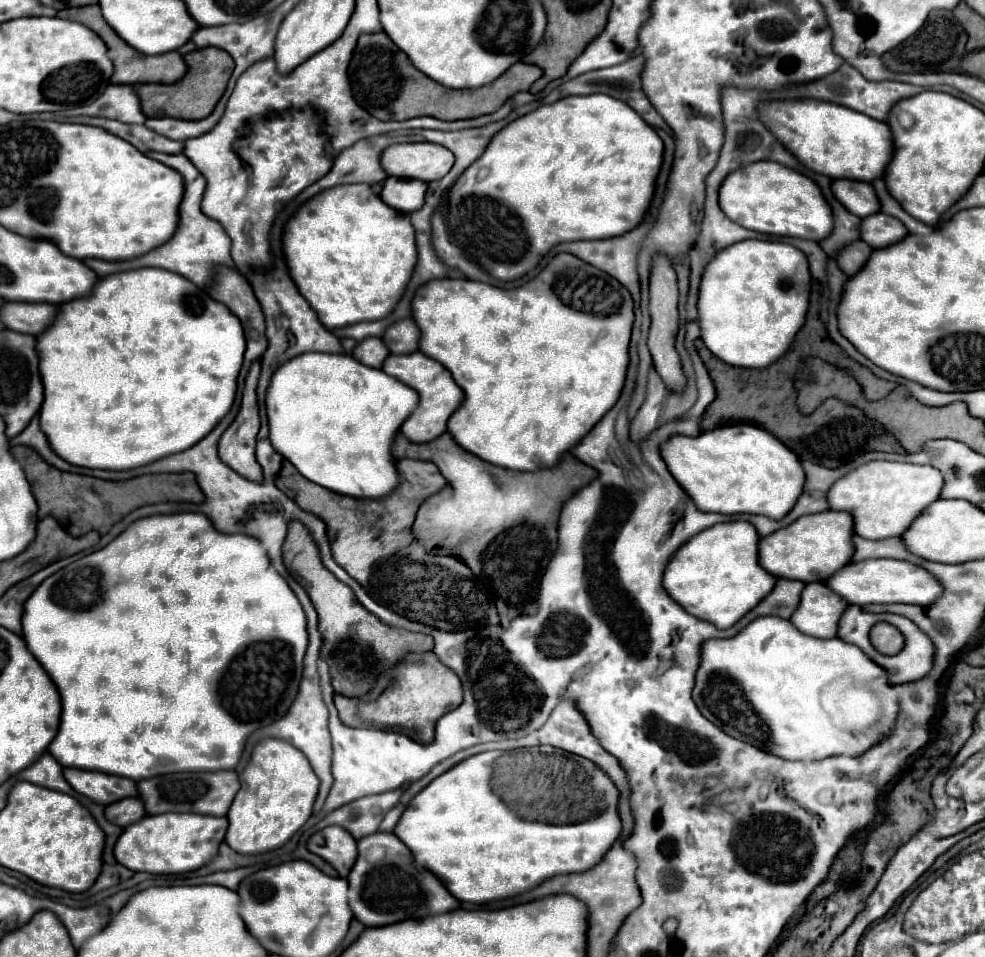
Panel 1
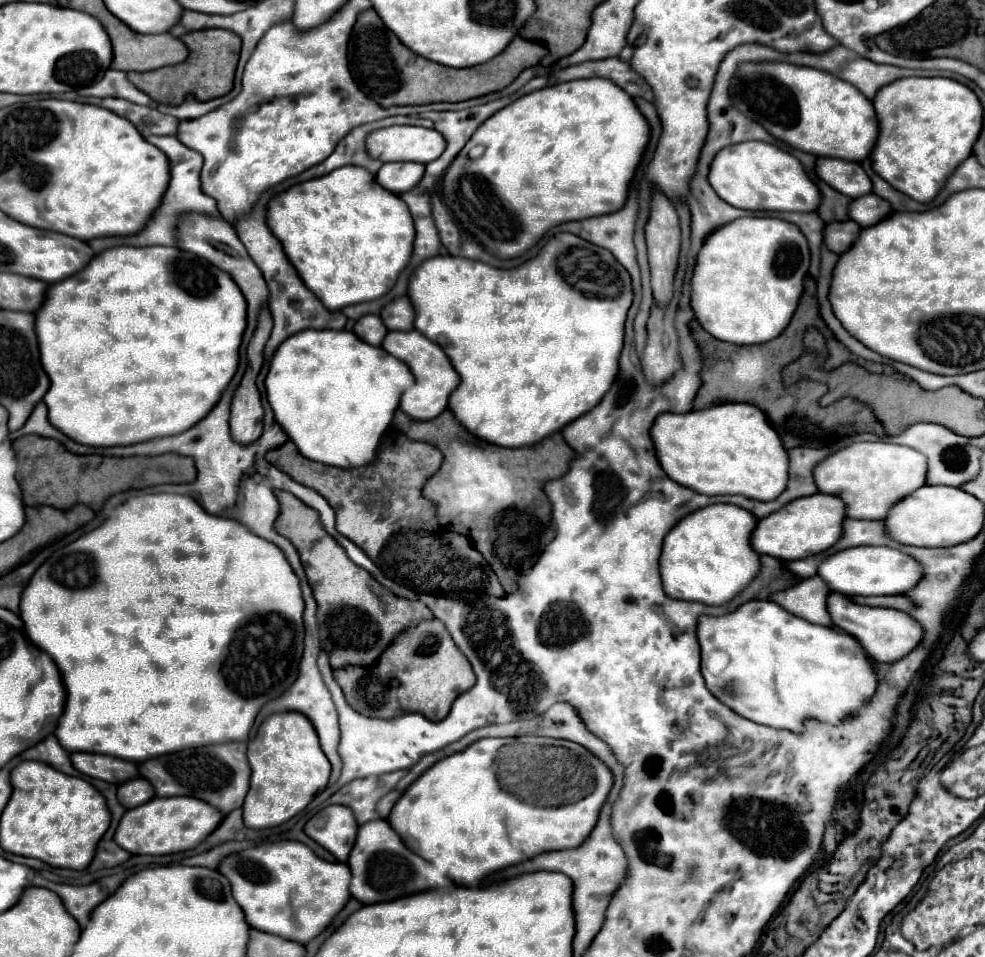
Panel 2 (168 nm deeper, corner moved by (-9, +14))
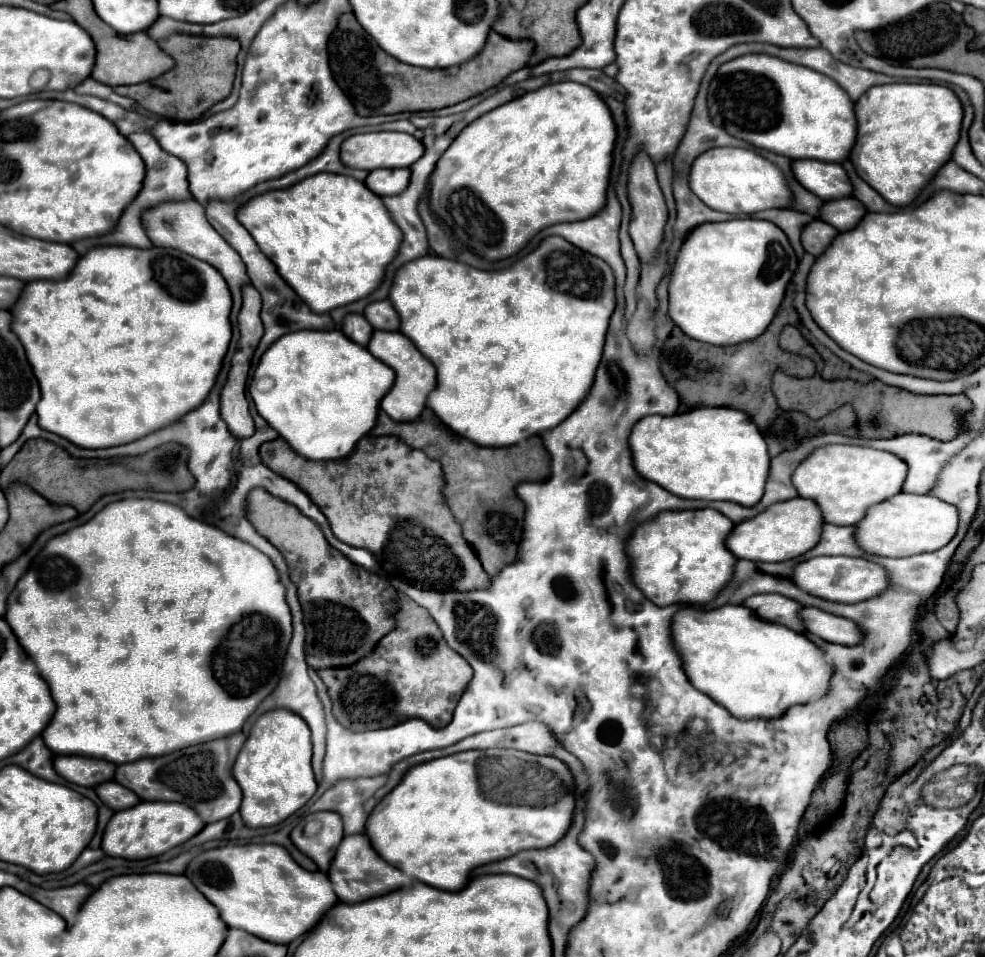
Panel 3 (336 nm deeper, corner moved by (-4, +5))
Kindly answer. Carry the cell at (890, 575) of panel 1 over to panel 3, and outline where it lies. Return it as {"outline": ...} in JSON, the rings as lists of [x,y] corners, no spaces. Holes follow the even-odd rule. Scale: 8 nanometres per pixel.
{"outline":[[[814,557],[808,561],[802,561],[794,567],[792,581],[808,591],[810,595],[838,601],[838,603],[858,603],[858,601],[868,601],[882,591],[886,591],[888,583],[888,573],[882,565],[862,559],[862,557]]]}

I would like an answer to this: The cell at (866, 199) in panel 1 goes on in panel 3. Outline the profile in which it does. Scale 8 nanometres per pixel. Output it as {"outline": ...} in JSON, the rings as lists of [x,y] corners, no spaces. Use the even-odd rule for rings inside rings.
{"outline":[[[792,161],[794,177],[822,201],[852,197],[852,183],[838,163],[822,161]]]}

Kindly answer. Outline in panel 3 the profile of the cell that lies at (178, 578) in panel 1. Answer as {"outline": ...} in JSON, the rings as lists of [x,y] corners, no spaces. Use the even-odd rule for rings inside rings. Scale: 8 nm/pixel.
{"outline":[[[124,499],[106,505],[88,523],[54,537],[40,555],[30,563],[30,569],[18,581],[16,589],[12,591],[12,601],[8,597],[8,611],[4,619],[10,621],[18,643],[26,649],[34,663],[40,663],[40,673],[48,681],[56,701],[56,717],[42,733],[44,743],[54,755],[82,755],[104,759],[114,765],[162,757],[190,745],[208,743],[242,731],[246,719],[276,689],[282,671],[282,659],[292,639],[292,615],[286,603],[286,587],[280,581],[278,569],[272,565],[270,557],[252,545],[188,517],[184,509],[172,503],[152,499]]]}

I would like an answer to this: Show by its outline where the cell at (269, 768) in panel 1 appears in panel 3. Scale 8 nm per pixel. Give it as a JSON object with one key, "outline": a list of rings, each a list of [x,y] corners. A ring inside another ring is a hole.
{"outline":[[[274,709],[256,719],[250,737],[234,763],[234,777],[244,793],[240,815],[246,827],[278,825],[306,805],[318,789],[310,759],[310,729],[306,729],[306,723],[296,713]]]}

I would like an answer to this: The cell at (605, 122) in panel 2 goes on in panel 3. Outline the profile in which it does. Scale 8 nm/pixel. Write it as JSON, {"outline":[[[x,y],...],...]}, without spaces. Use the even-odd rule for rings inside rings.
{"outline":[[[564,81],[528,91],[478,117],[454,139],[430,177],[430,207],[476,255],[502,261],[520,253],[540,229],[562,221],[584,221],[606,207],[616,137],[608,105],[588,85]]]}

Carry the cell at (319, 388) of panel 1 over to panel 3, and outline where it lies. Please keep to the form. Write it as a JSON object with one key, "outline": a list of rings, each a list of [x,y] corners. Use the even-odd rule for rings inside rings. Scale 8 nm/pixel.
{"outline":[[[298,331],[280,337],[262,355],[252,383],[250,395],[258,413],[280,433],[282,439],[302,457],[310,461],[336,461],[352,455],[360,439],[364,439],[378,421],[380,401],[394,385],[394,371],[378,361],[366,347],[354,345],[340,331]]]}

